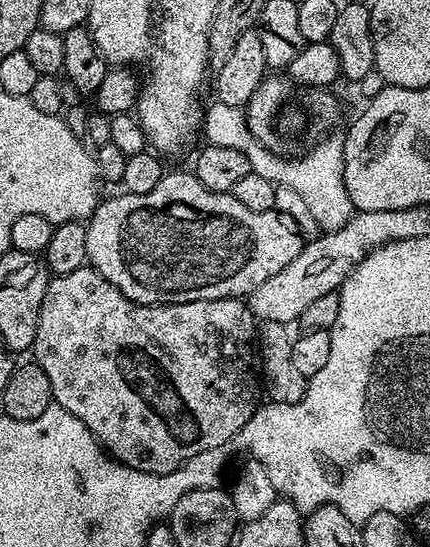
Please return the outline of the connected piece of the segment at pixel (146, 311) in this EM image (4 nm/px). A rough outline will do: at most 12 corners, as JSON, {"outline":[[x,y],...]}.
{"outline":[[85,264],[31,353],[112,457],[165,474],[262,394],[247,301],[143,306]]}

